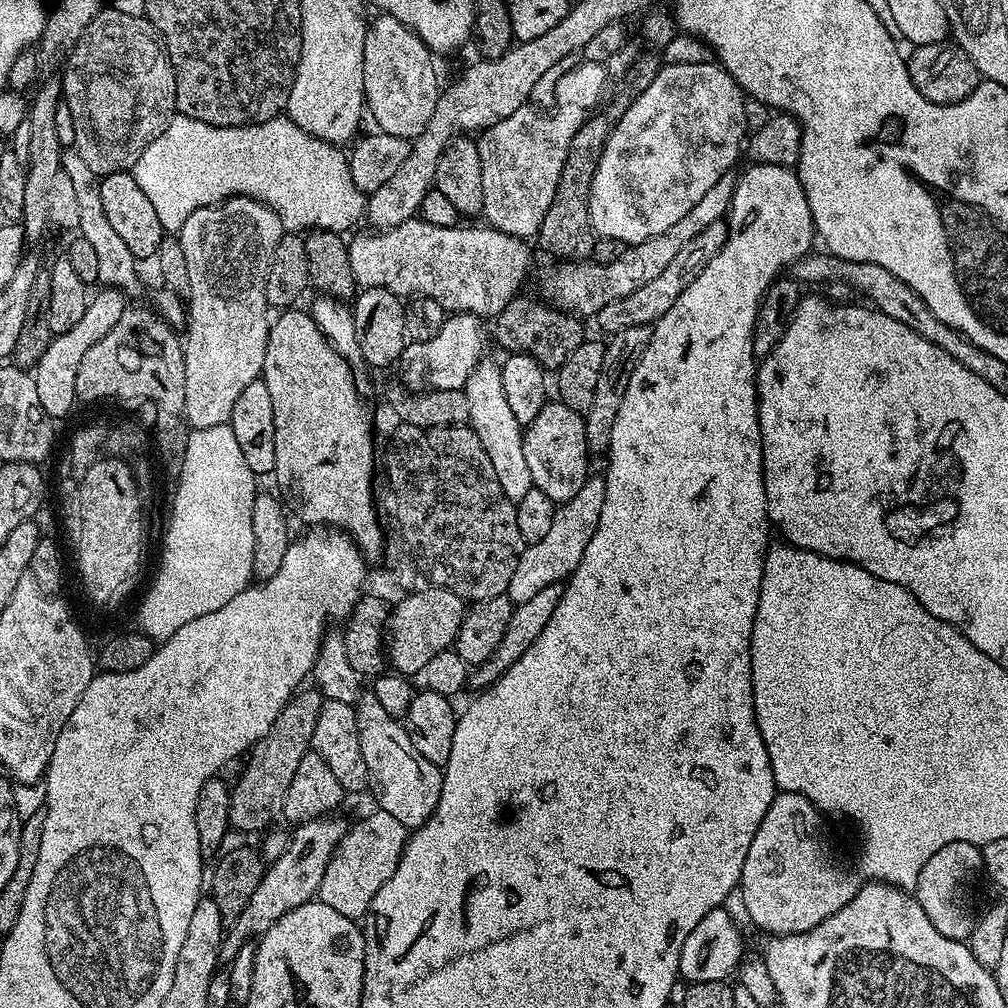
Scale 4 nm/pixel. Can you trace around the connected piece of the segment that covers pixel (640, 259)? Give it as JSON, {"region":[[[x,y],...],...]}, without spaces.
{"region":[[[735,171],[722,174],[722,178],[718,178],[718,182],[710,186],[710,190],[706,190],[706,195],[683,218],[674,222],[670,230],[666,230],[666,234],[654,234],[654,238],[646,238],[646,242],[627,245],[621,256],[614,258],[614,262],[598,264],[591,259],[565,259],[563,262],[556,262],[560,264],[554,265],[540,280],[540,288],[544,291],[543,299],[569,314],[592,318],[608,303],[634,293],[640,286],[645,286],[646,282],[654,281],[673,261],[673,257],[681,252],[686,242],[693,241],[710,223],[727,217],[737,179]]]}

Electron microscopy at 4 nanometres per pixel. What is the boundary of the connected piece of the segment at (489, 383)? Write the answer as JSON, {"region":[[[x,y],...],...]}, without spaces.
{"region":[[[481,359],[462,389],[470,402],[468,424],[474,430],[474,434],[478,434],[478,442],[482,442],[490,462],[494,462],[494,474],[498,474],[498,482],[502,482],[502,494],[506,494],[506,498],[515,502],[523,498],[526,490],[530,490],[534,485],[530,478],[530,466],[526,466],[520,417],[514,414],[514,410],[506,402],[501,365],[488,359]]]}

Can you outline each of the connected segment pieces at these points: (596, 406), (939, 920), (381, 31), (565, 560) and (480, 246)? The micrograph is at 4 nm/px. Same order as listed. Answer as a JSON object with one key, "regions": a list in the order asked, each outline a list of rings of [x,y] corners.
{"regions":[[[[635,325],[624,331],[613,333],[607,341],[603,354],[602,374],[599,375],[597,389],[594,390],[594,399],[591,410],[585,413],[586,438],[589,453],[603,455],[609,446],[610,433],[614,428],[614,421],[618,416],[618,409],[622,406],[626,388],[630,382],[630,375],[637,368],[646,348],[653,337],[651,325]]],[[[952,842],[942,846],[942,849],[922,866],[922,871],[918,874],[918,886],[914,893],[916,900],[934,928],[952,941],[966,942],[972,933],[976,914],[972,912],[971,892],[977,876],[979,878],[982,871],[983,851],[979,845]]],[[[388,13],[369,21],[364,42],[364,97],[376,128],[392,137],[413,140],[426,128],[440,93],[431,49],[416,32]]],[[[592,474],[575,498],[565,500],[557,507],[550,531],[539,542],[527,545],[520,555],[514,578],[510,578],[506,593],[513,605],[534,598],[534,594],[538,594],[538,590],[543,590],[546,586],[567,581],[578,562],[582,562],[582,554],[586,554],[586,545],[590,543],[590,538],[594,538],[594,530],[598,530],[598,522],[602,518],[602,502],[606,502],[604,476]]],[[[413,218],[393,228],[367,230],[361,236],[347,241],[350,268],[357,285],[365,288],[385,288],[395,296],[411,298],[429,296],[442,305],[445,313],[473,312],[481,318],[495,318],[501,310],[521,295],[524,279],[528,276],[528,267],[532,256],[523,239],[508,236],[497,228],[462,228],[455,226],[431,225],[421,218]]]]}

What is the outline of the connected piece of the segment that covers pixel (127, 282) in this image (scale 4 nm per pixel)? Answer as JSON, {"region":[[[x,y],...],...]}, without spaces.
{"region":[[[75,150],[65,151],[60,166],[63,172],[69,175],[76,191],[79,235],[84,236],[86,242],[90,242],[90,246],[98,254],[99,283],[110,288],[120,288],[125,294],[132,294],[140,284],[139,278],[136,277],[138,261],[130,254],[126,242],[122,242],[122,238],[114,231],[114,226],[110,226],[110,218],[106,218],[106,209],[102,206],[100,193],[101,177],[96,176],[94,170],[90,170],[90,166],[86,166],[82,154],[78,154]]]}

